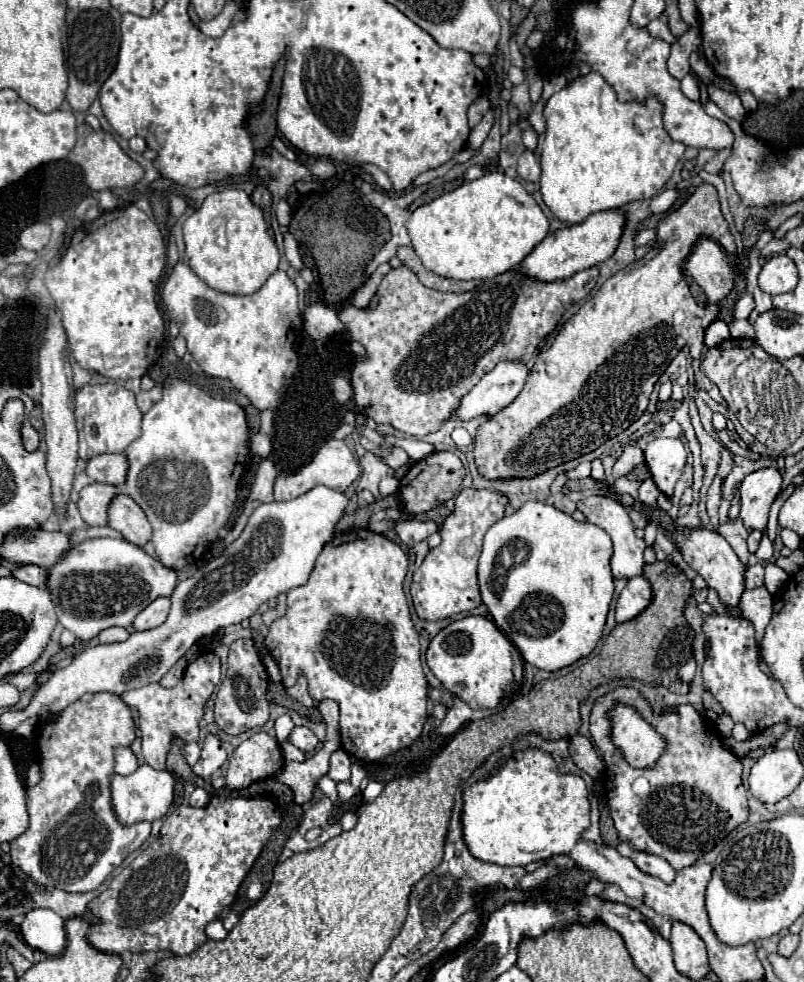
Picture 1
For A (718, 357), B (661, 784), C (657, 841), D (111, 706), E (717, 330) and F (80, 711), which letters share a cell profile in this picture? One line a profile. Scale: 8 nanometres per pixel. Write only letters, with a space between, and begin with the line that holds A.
A
B C
D F
E

